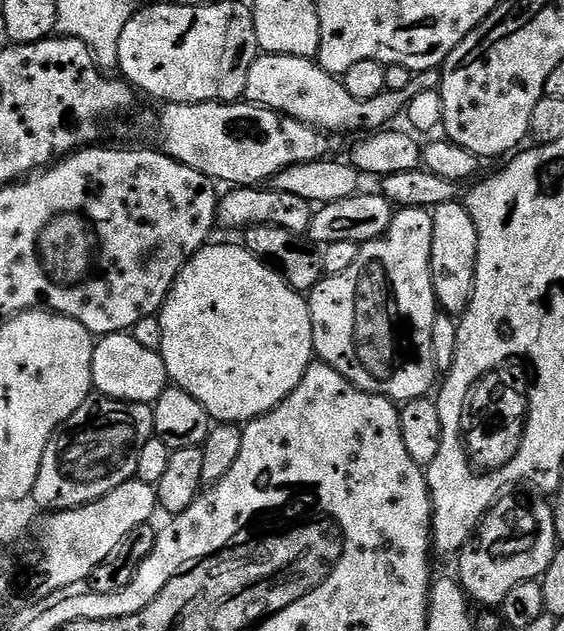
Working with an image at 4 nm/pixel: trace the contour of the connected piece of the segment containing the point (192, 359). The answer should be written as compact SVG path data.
M209 242L203 248L199 248L193 256L189 256L158 315L162 322L162 346L159 354L164 360L169 381L175 387L186 390L186 394L190 394L190 398L198 398L198 402L202 402L202 406L207 410L213 421L222 424L243 426L250 420L257 420L260 416L265 416L296 389L302 382L306 370L314 363L312 323L310 322L307 299L301 293L293 290L274 269L263 264L258 258L254 258L254 254L247 252L239 243L215 244L215 242Z

